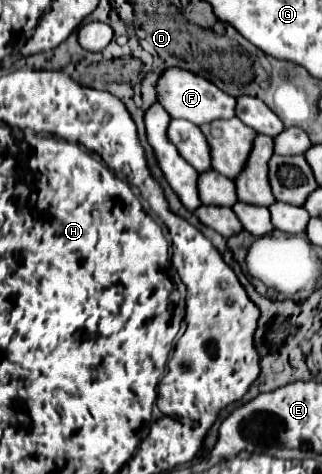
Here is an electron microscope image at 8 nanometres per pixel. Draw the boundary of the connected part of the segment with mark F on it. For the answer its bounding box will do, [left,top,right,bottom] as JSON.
[155,67,235,125]

